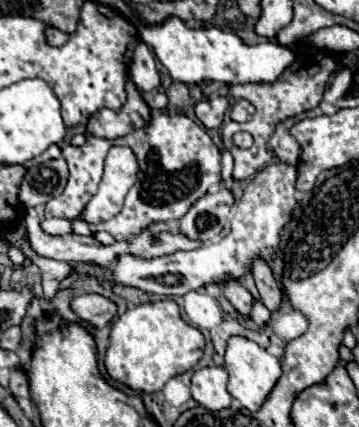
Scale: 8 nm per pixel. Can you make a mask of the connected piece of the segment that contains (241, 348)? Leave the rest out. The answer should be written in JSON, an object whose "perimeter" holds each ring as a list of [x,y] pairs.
{"perimeter":[[[233,335],[229,337],[227,349],[225,349],[225,369],[229,373],[227,391],[235,399],[239,399],[243,407],[247,407],[249,411],[255,411],[259,409],[259,405],[263,405],[263,401],[267,399],[267,393],[271,393],[271,389],[275,387],[275,381],[279,379],[279,373],[281,373],[281,363],[277,357],[267,353],[255,341]]]}

